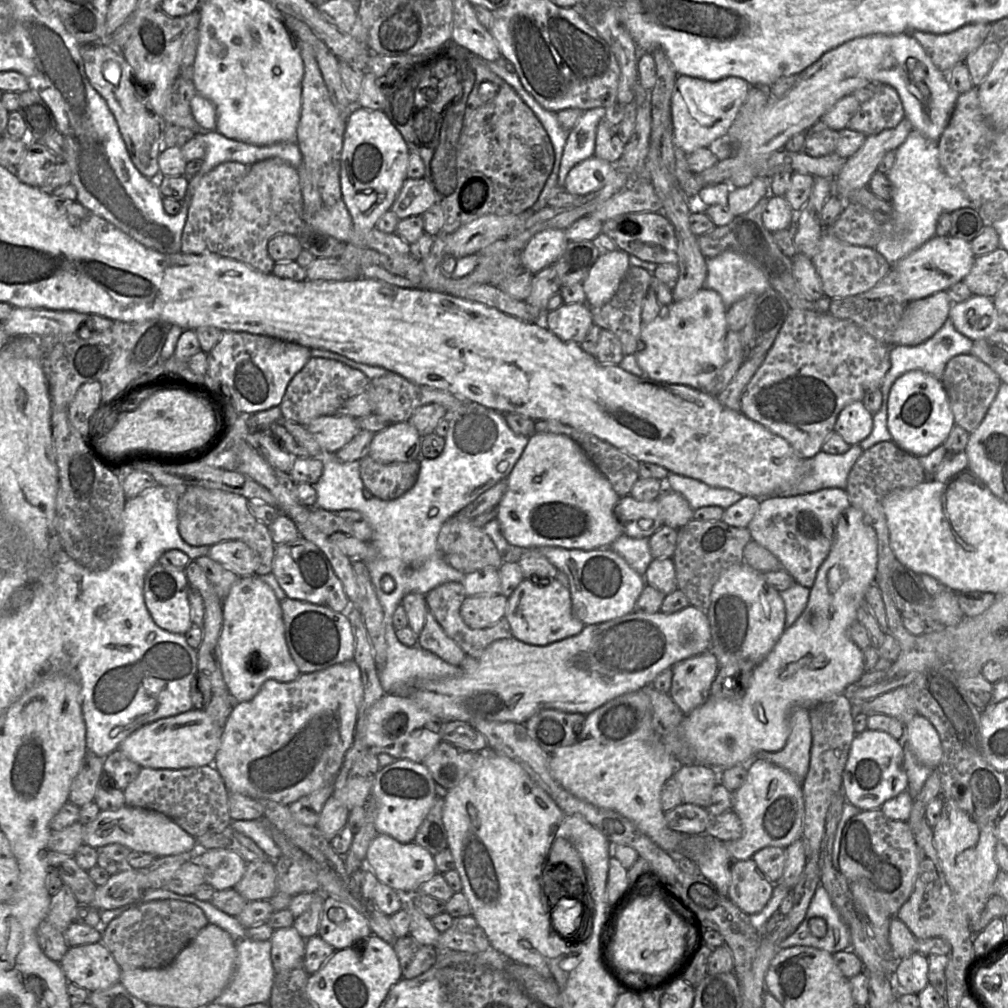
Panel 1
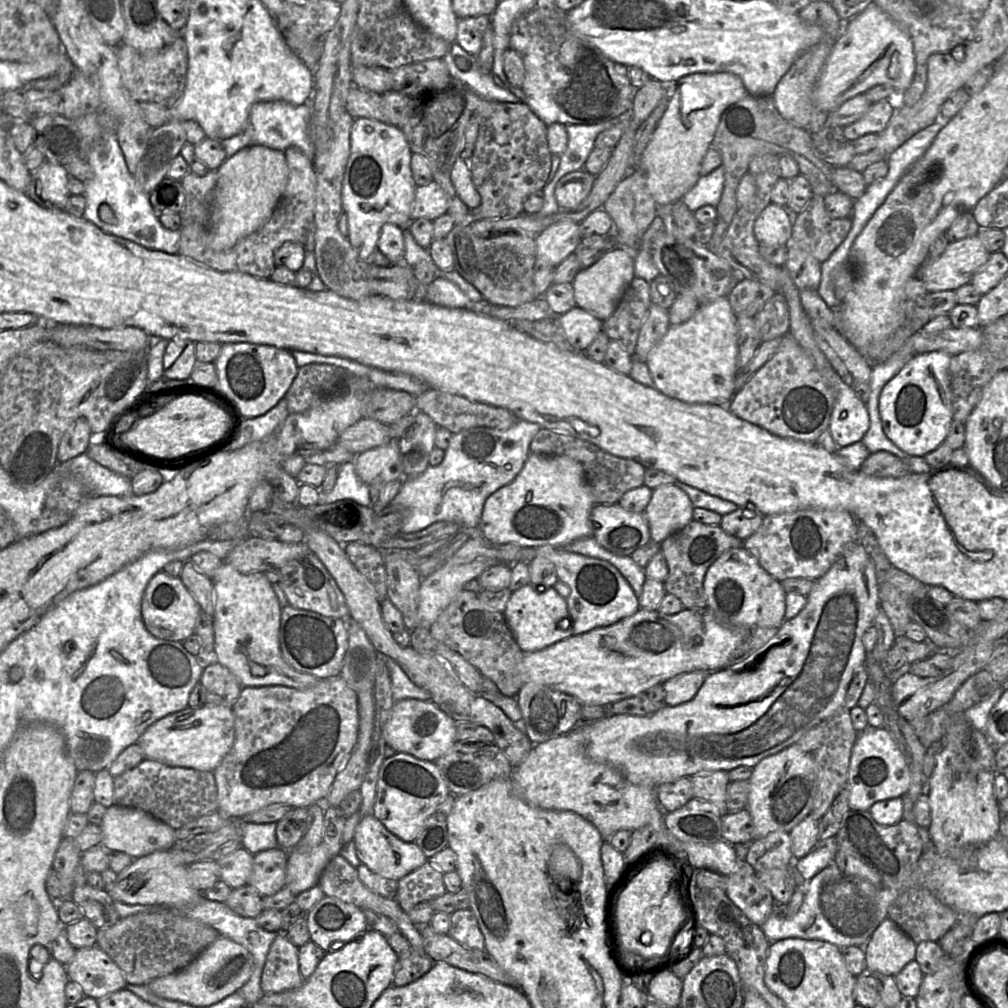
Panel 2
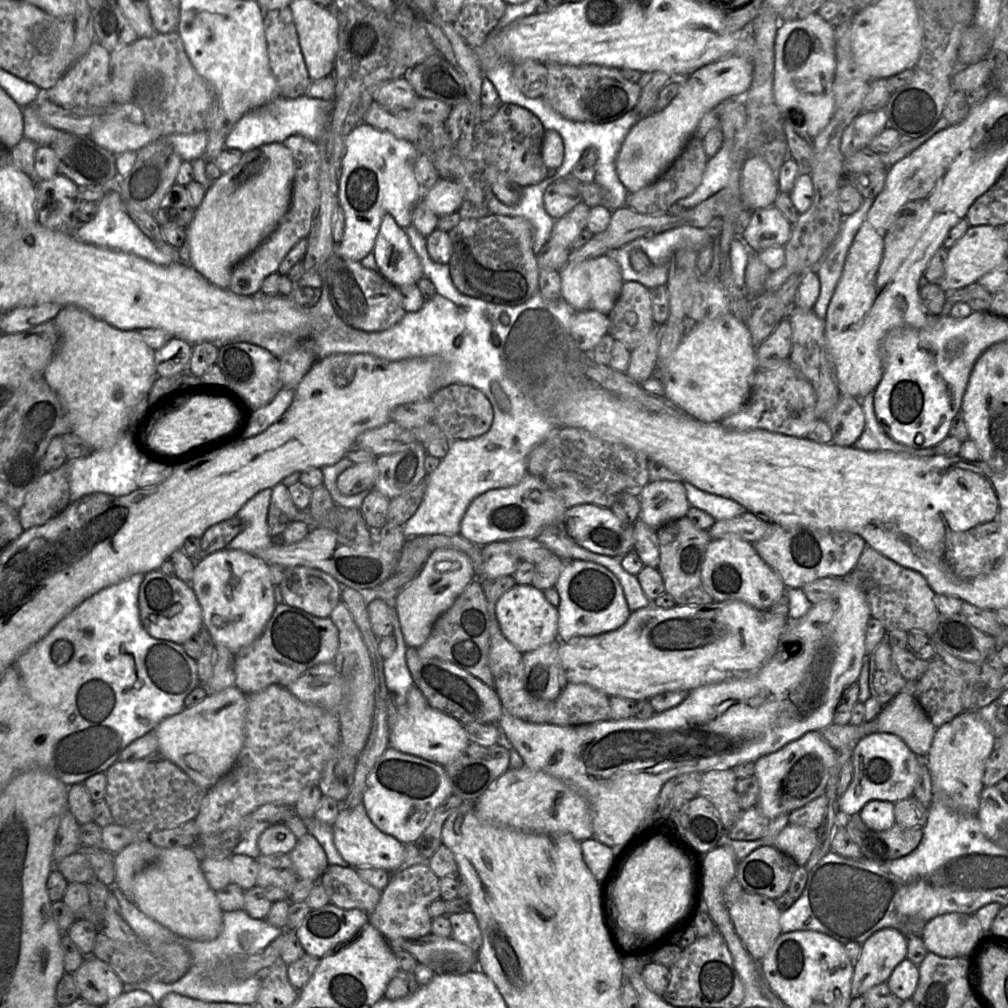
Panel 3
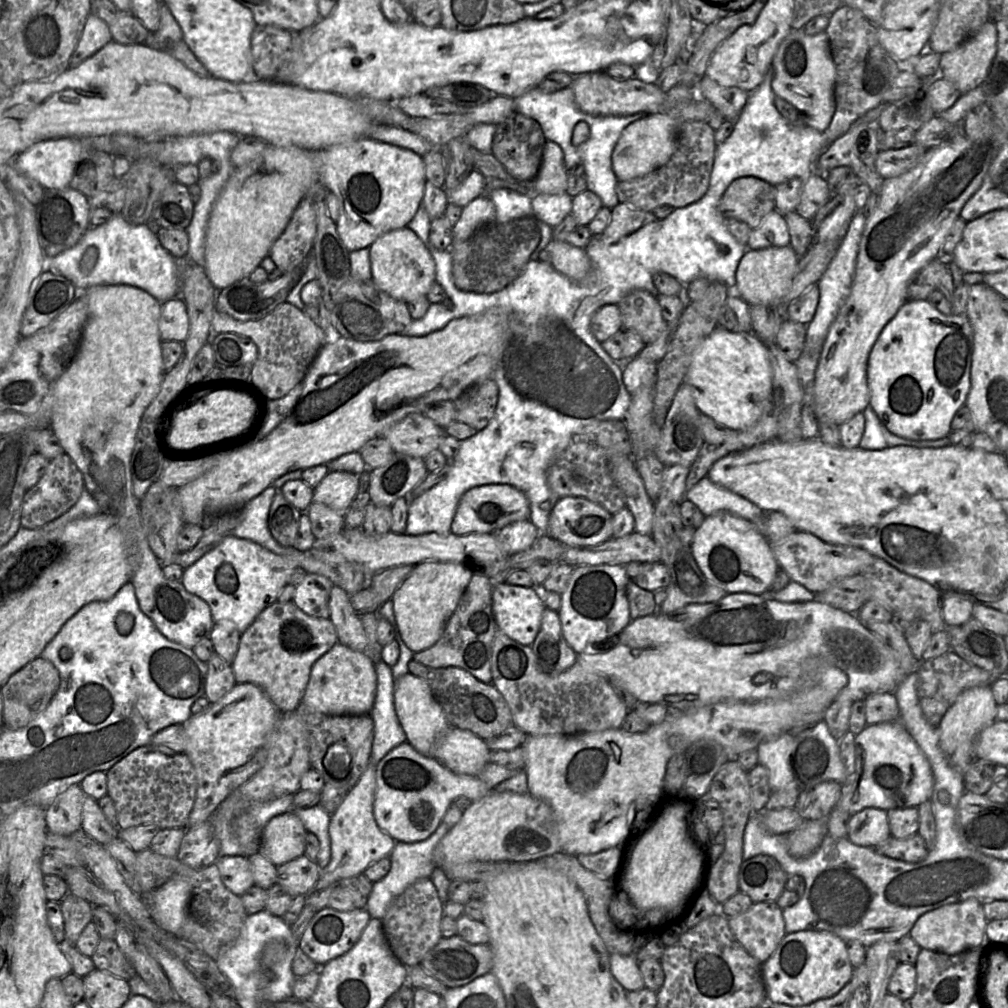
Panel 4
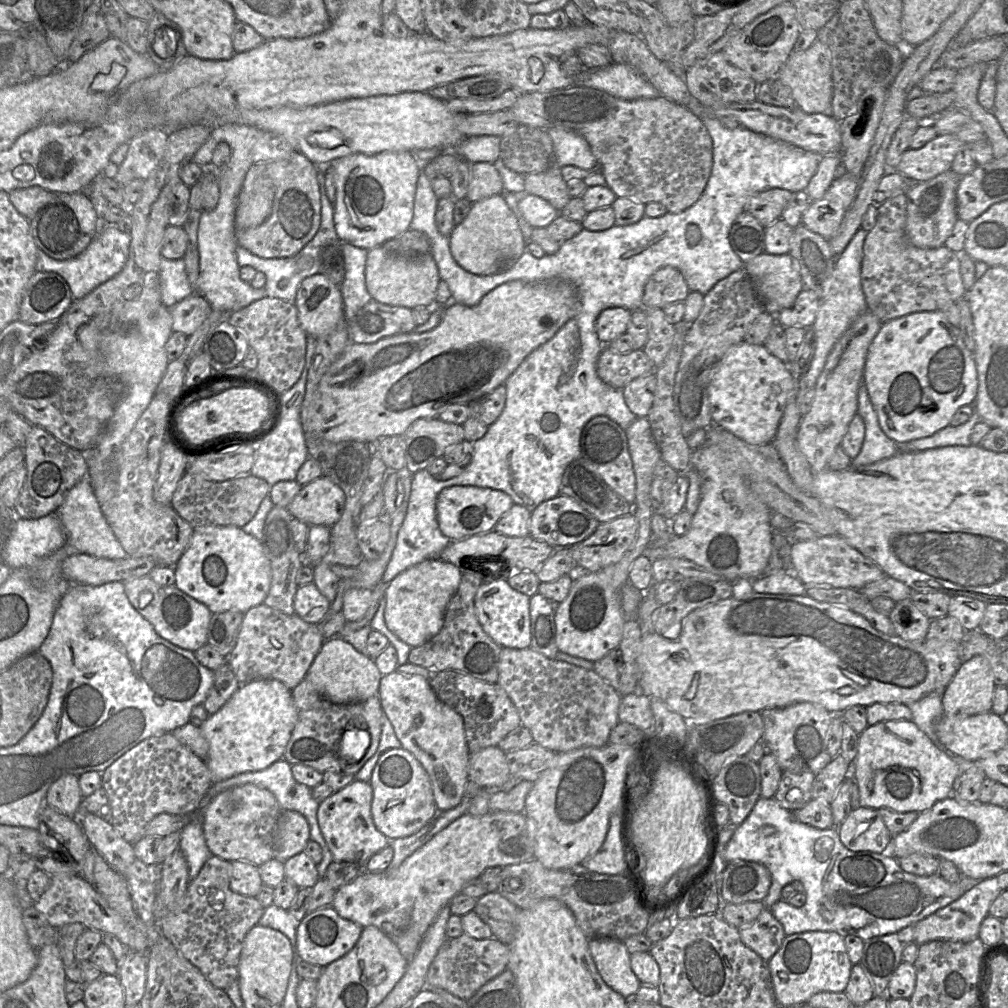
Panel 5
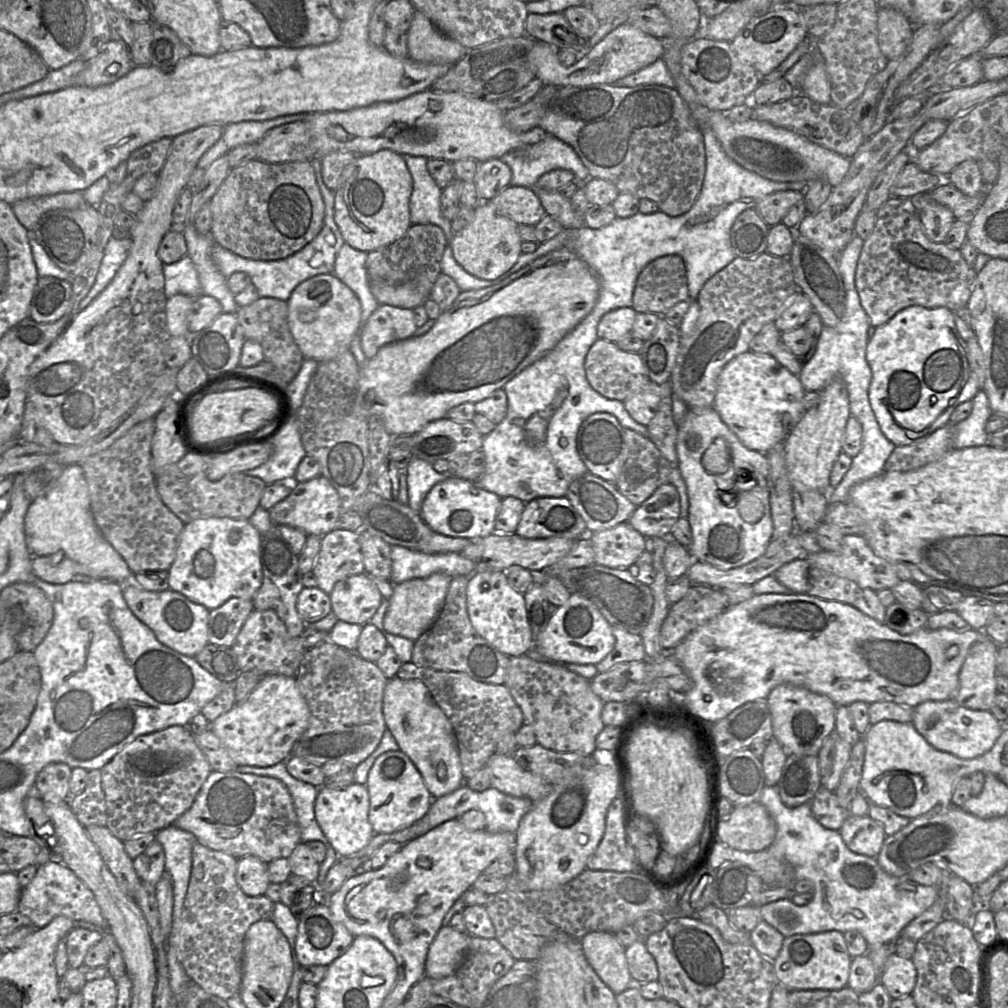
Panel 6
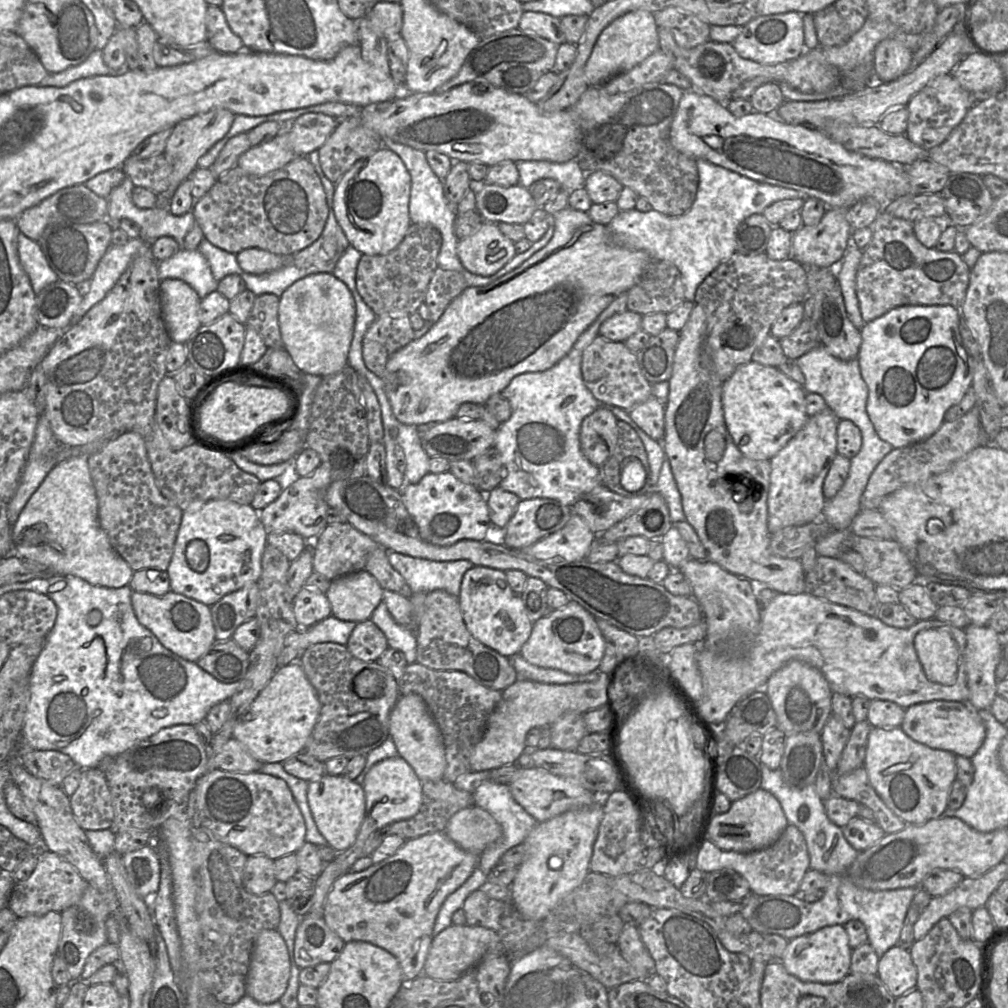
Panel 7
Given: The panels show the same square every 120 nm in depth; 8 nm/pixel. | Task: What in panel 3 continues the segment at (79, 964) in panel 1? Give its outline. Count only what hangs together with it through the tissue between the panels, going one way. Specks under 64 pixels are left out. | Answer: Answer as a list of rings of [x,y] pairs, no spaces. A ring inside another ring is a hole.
[[[86,956],[81,966],[71,973],[80,995],[88,1003],[103,1007],[124,992],[124,983],[104,961]]]

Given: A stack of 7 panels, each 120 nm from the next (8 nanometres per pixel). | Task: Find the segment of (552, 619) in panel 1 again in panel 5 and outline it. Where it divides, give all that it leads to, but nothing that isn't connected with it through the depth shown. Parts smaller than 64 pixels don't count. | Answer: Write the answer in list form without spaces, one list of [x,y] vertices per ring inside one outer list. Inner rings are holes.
[[[495,577],[478,588],[474,607],[484,632],[499,646],[525,649],[531,646],[530,597],[514,590],[507,579]]]

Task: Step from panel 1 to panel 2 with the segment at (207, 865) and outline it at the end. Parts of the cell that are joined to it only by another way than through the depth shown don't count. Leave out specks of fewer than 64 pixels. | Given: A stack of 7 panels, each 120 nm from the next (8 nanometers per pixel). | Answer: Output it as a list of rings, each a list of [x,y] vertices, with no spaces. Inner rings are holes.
[[[240,847],[222,857],[217,862],[220,866],[220,880],[232,889],[248,885],[253,870],[253,855]]]

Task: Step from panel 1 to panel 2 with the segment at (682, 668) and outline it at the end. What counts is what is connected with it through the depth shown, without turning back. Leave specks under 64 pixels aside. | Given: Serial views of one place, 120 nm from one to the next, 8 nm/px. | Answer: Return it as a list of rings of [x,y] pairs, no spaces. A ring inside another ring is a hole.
[[[695,670],[681,673],[663,683],[665,697],[663,702],[668,706],[677,706],[690,701],[699,691],[708,671]]]

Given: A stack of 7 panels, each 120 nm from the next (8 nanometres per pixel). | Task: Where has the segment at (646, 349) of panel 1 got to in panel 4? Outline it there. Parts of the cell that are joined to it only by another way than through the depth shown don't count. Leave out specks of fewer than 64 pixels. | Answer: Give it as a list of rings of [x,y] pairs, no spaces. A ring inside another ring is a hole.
[[[715,329],[695,349],[684,382],[691,386],[701,413],[733,430],[744,430],[756,424],[773,410],[773,370],[764,342],[752,332]]]

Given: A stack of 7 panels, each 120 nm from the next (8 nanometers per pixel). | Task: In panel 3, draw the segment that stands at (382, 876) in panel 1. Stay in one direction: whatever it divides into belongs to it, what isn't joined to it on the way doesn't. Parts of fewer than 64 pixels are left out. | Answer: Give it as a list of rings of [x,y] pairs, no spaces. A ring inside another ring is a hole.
[[[363,803],[351,809],[341,805],[332,829],[336,849],[352,868],[370,866],[394,873],[403,867],[406,845],[380,831],[367,815]]]

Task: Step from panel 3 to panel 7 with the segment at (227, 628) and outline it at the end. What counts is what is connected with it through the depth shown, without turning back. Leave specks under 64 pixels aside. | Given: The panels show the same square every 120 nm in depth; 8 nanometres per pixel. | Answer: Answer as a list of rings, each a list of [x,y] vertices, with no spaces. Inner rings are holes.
[[[210,500],[183,511],[167,569],[170,590],[212,606],[228,593],[257,582],[267,545],[267,532],[259,512],[251,505],[230,500]]]

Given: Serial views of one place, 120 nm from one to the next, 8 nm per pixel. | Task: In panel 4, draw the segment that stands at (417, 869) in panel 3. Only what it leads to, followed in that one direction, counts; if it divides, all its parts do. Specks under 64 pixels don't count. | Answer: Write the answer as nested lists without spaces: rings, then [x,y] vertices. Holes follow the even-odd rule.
[[[428,877],[420,878],[397,896],[381,919],[387,943],[393,954],[407,967],[421,963],[425,954],[441,939],[440,921],[443,903]]]

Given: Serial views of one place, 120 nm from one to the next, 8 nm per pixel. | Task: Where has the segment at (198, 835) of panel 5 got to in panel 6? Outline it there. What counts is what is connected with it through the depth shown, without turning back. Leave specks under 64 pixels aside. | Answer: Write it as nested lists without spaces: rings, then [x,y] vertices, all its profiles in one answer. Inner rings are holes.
[[[175,825],[168,826],[156,834],[156,840],[162,845],[165,855],[165,874],[173,886],[173,920],[179,918],[190,880],[192,867],[192,849],[195,836]]]

